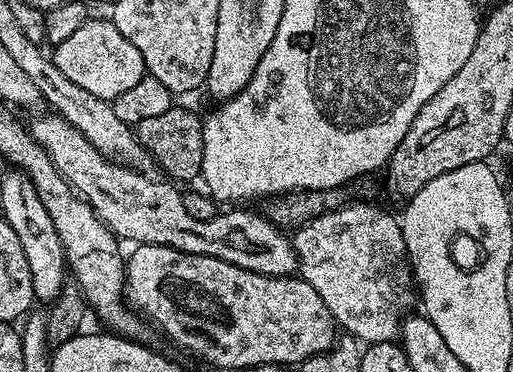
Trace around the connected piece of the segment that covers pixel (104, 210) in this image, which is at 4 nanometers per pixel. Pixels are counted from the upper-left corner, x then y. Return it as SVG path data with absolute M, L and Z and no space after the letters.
M47 112L41 118L36 118L30 123L31 134L42 146L42 148L50 156L50 160L54 164L54 168L58 168L60 175L72 186L72 189L76 191L80 197L84 198L88 202L90 208L94 210L96 215L104 221L104 223L112 229L112 233L116 235L117 239L125 240L129 238L132 244L143 244L146 246L169 246L174 248L178 252L190 252L191 254L197 254L198 256L214 256L218 260L226 260L230 264L238 264L238 268L246 268L250 272L258 272L259 274L269 274L275 278L283 278L285 276L292 276L297 273L298 259L296 257L296 248L293 239L289 237L285 231L280 227L275 226L269 218L264 217L263 213L257 212L256 214L252 210L240 210L244 208L228 208L225 212L218 212L214 216L214 220L194 220L186 212L186 208L182 208L182 193L171 181L165 180L163 177L156 178L152 174L139 174L137 170L131 170L129 166L123 166L121 162L114 162L110 158L104 158L102 152L94 148L94 144L90 144L90 140L86 140L86 136L82 136L82 132L78 132L78 128L74 128L74 124L70 124L66 119L61 118L59 114L55 112Z

